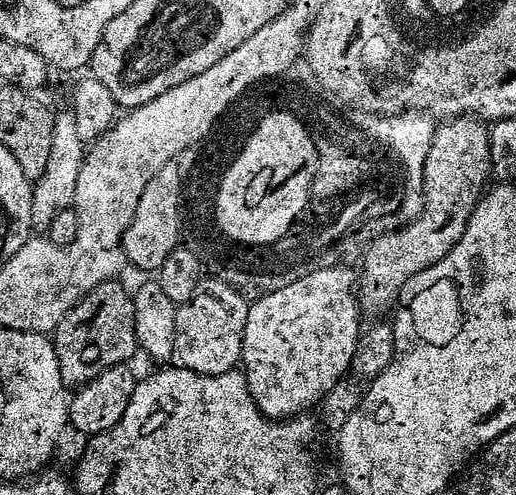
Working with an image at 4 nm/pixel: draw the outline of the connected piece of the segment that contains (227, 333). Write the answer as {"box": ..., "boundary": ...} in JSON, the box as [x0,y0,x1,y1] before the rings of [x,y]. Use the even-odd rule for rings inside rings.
{"box":[174,277,249,375],"boundary":[[[213,277],[199,278],[192,295],[174,308],[174,355],[177,362],[189,371],[201,375],[219,375],[235,370],[242,357],[242,337],[249,308],[247,296],[230,287],[224,280]]]}

